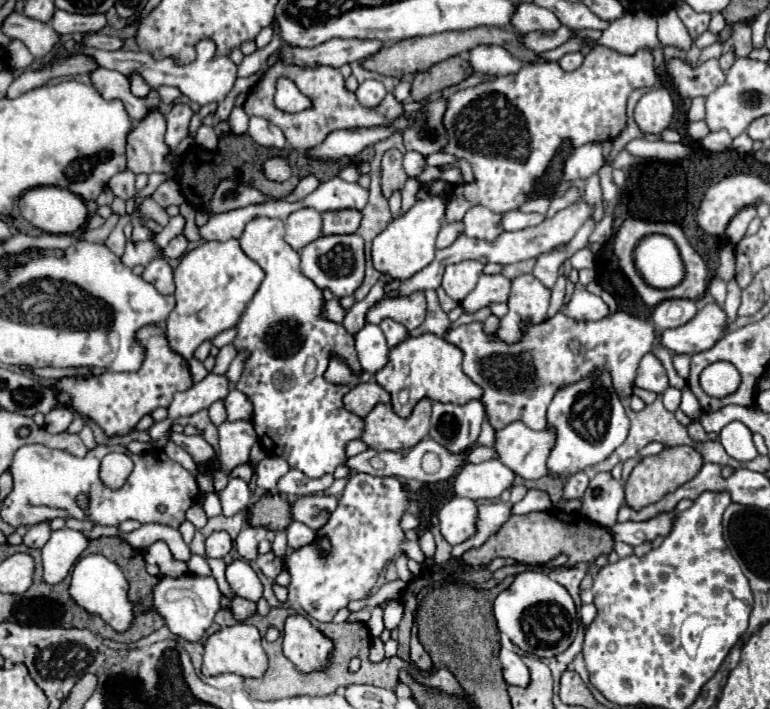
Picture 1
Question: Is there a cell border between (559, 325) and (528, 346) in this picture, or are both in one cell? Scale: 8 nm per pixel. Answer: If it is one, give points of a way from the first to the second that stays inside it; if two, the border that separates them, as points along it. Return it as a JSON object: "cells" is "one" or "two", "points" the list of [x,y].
{"cells":"one","points":[[541,348],[530,345]]}

